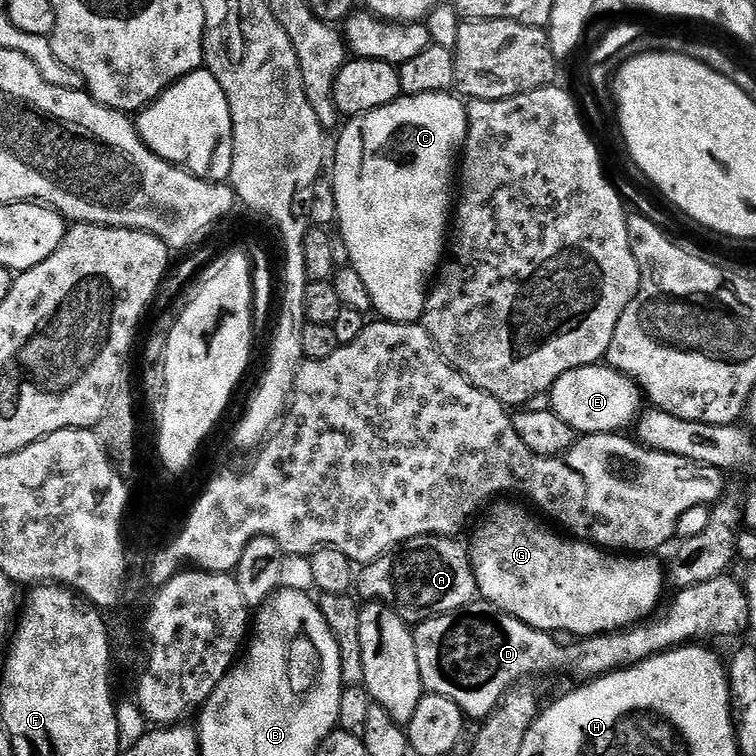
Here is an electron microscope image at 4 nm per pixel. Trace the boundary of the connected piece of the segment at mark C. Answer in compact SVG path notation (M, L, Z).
M452 92L417 96L401 95L399 100L368 112L365 116L351 117L339 132L340 141L336 144L336 165L332 168L330 179L334 186L334 198L338 198L336 215L338 229L340 228L338 236L345 240L346 248L349 250L349 265L354 270L358 270L366 290L370 290L372 307L377 317L392 320L395 324L415 324L424 315L429 291L442 267L442 261L446 256L446 245L450 240L450 221L454 216L454 185L458 180L458 161L461 159L464 139L468 133L468 110L465 101Z

